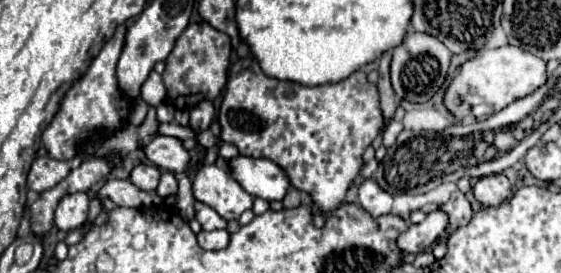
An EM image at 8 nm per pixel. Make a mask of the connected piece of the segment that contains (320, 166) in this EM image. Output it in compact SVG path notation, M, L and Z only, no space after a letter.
M246 69L246 71L242 71L242 73L238 73L238 75L234 75L234 77L228 79L226 93L224 93L224 99L222 99L222 105L220 105L220 111L218 111L218 123L220 123L220 129L222 129L220 131L220 139L224 143L236 145L242 155L248 155L248 157L264 157L264 159L274 161L286 173L286 177L290 179L290 183L296 189L300 189L300 191L304 191L304 193L310 195L310 199L314 201L314 205L320 211L332 211L332 209L336 209L336 207L342 205L348 187L352 185L352 181L356 179L356 175L358 175L358 171L362 167L362 153L372 143L372 139L380 133L380 127L382 127L384 119L382 119L382 113L380 113L380 107L378 107L378 89L376 89L376 85L370 85L366 81L366 73L364 71L356 71L348 79L340 81L340 83L328 83L328 85L318 85L318 87L288 87L286 81L270 79L262 71L254 73L254 71Z

